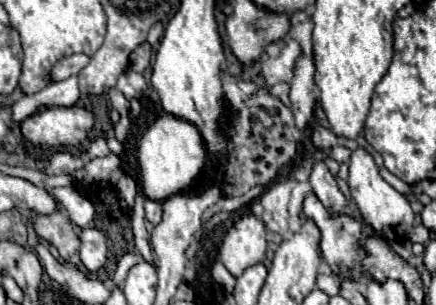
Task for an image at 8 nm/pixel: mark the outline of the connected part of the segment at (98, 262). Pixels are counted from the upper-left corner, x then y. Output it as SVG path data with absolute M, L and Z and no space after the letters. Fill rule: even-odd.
M82 229L80 231L80 261L88 271L98 271L106 263L106 237L98 229Z

